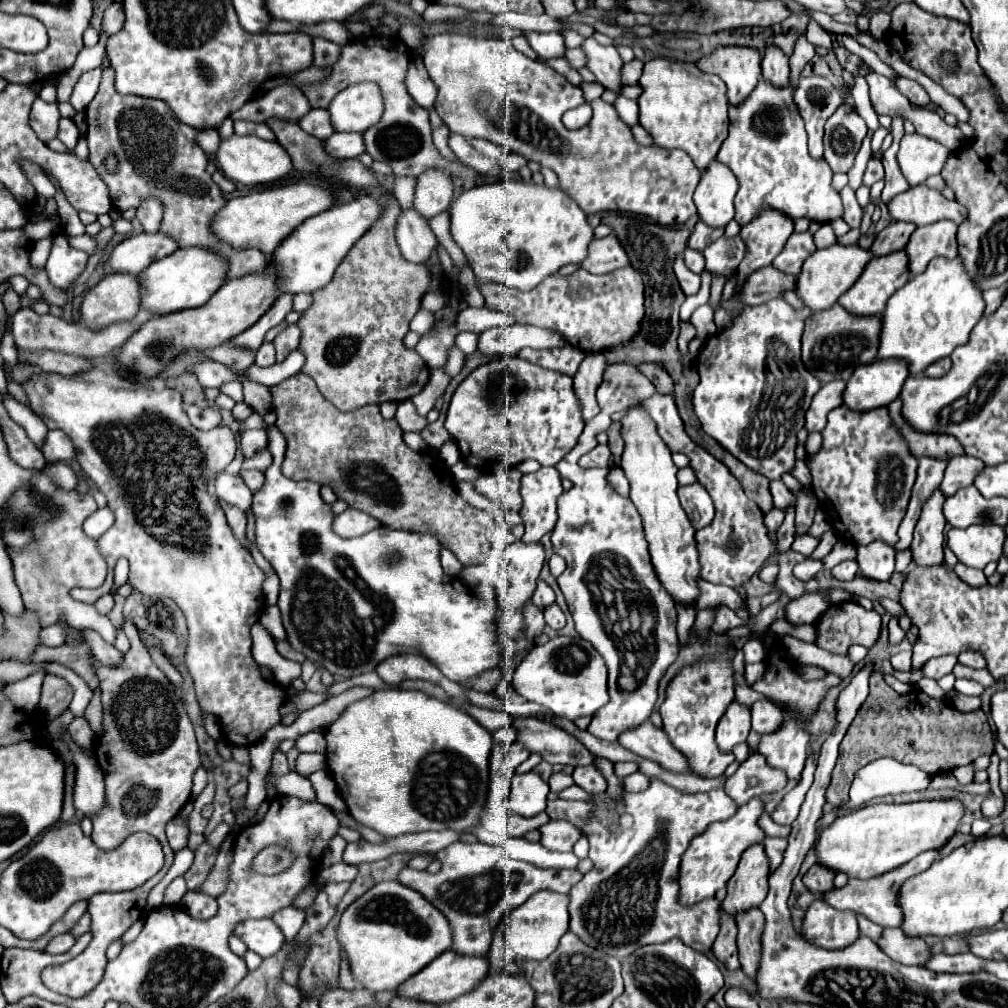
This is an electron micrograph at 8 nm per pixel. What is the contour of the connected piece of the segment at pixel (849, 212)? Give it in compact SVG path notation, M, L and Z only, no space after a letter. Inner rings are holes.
M844 186L840 190L842 202L844 202L844 220L848 222L850 228L858 228L860 220L862 220L862 208L854 196L854 190L850 186Z

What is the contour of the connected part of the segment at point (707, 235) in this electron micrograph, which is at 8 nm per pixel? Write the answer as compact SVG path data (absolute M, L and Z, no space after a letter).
M698 220L696 226L694 226L694 232L690 234L688 246L694 248L694 250L704 250L710 242L720 238L722 234L724 234L724 228L712 228L712 226L704 224L702 220Z

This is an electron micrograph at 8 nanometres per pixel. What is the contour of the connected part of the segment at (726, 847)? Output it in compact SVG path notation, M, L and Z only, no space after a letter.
M754 798L746 806L740 806L732 818L710 824L708 832L702 832L700 836L692 838L692 844L688 846L680 862L678 902L682 906L694 906L694 904L700 904L702 900L714 898L714 894L726 886L726 882L730 880L730 876L734 874L738 866L740 854L748 846L764 840L764 832L756 826L762 812L764 812L764 804L758 798Z

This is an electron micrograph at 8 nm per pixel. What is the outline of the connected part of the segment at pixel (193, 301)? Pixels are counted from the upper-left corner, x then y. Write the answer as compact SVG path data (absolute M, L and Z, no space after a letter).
M178 248L174 254L152 262L144 272L138 274L140 306L154 316L196 308L204 304L222 286L226 276L224 270L224 260L220 260L218 254L212 254L204 248Z

